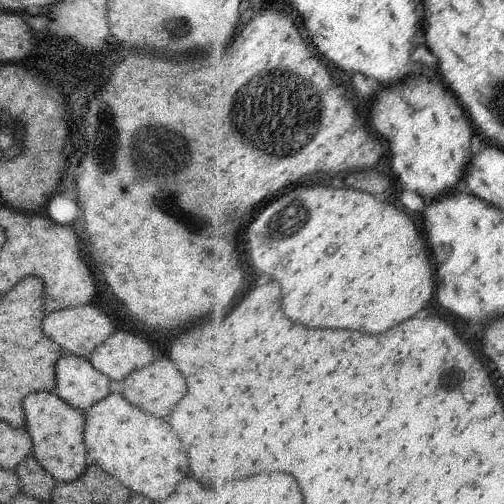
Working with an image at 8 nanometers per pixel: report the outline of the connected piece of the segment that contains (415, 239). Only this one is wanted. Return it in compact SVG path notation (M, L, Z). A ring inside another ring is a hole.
M316 184L316 186L300 186L292 192L288 192L286 196L282 196L282 200L272 202L260 216L258 220L252 224L250 230L250 246L252 246L252 260L254 260L254 268L260 272L268 274L273 280L282 283L284 308L286 314L306 326L314 326L314 328L354 328L354 330L364 330L364 332L372 332L372 334L382 334L388 332L390 328L414 318L416 314L420 314L432 300L434 294L437 294L439 286L437 280L437 266L432 260L430 254L430 246L428 240L424 238L424 234L420 232L420 226L410 218L410 214L406 214L404 210L400 210L398 206L390 204L390 202L380 202L375 194L368 194L363 190L346 187L343 184Z

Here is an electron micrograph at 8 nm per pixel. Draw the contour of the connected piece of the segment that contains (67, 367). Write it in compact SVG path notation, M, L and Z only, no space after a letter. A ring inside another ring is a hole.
M67 353L56 361L55 382L53 393L83 413L111 393L108 376L98 372L87 358Z

